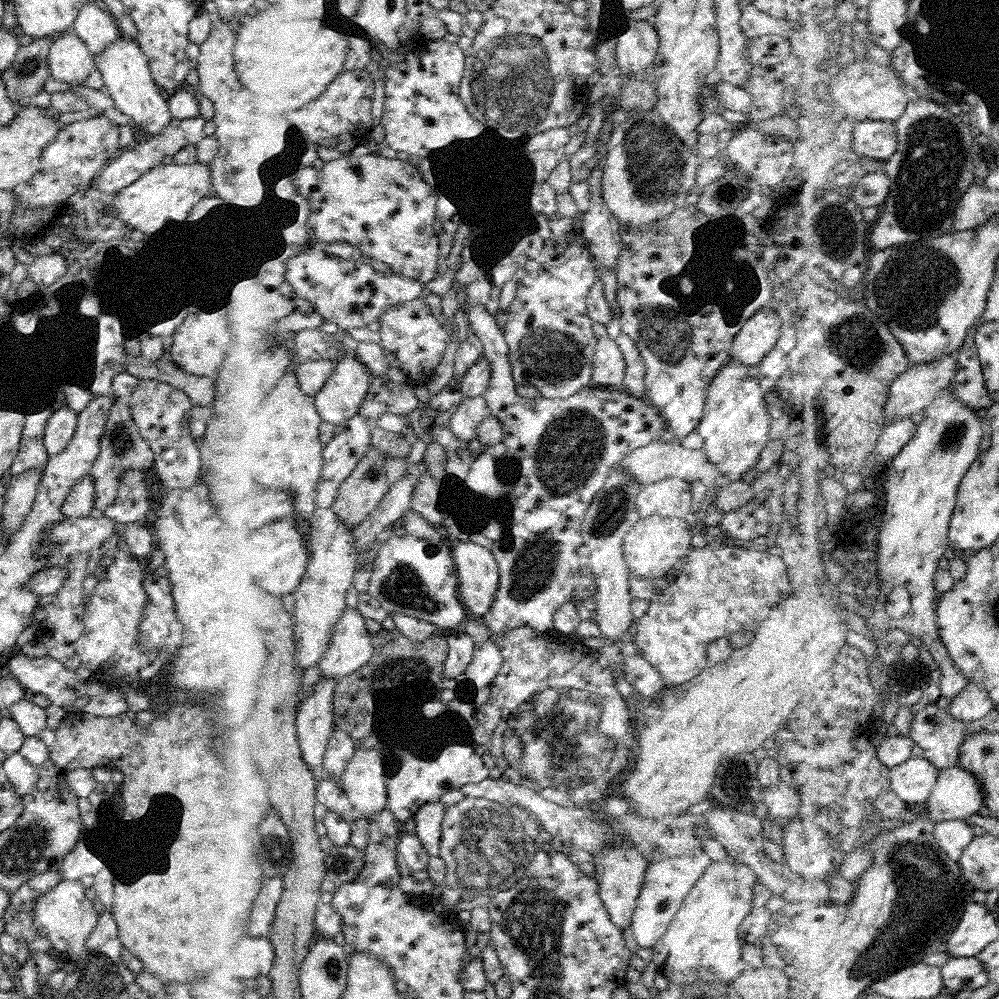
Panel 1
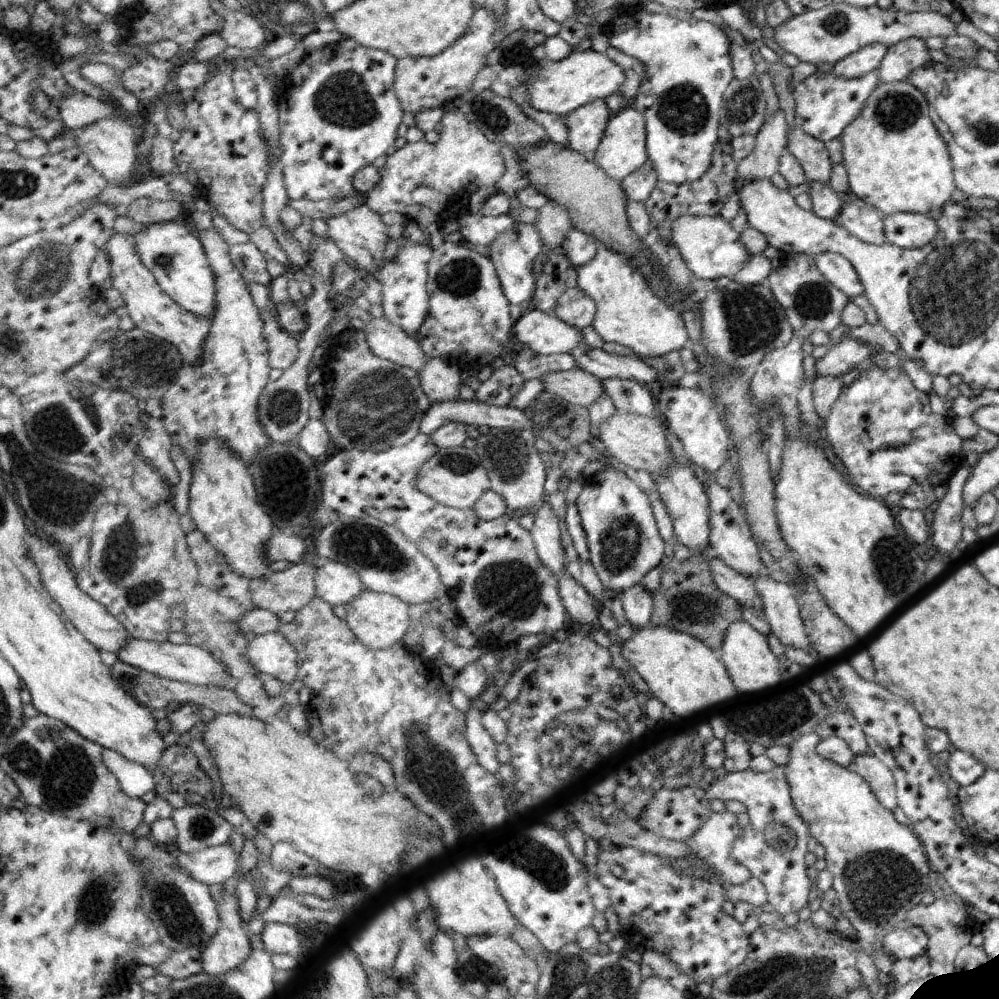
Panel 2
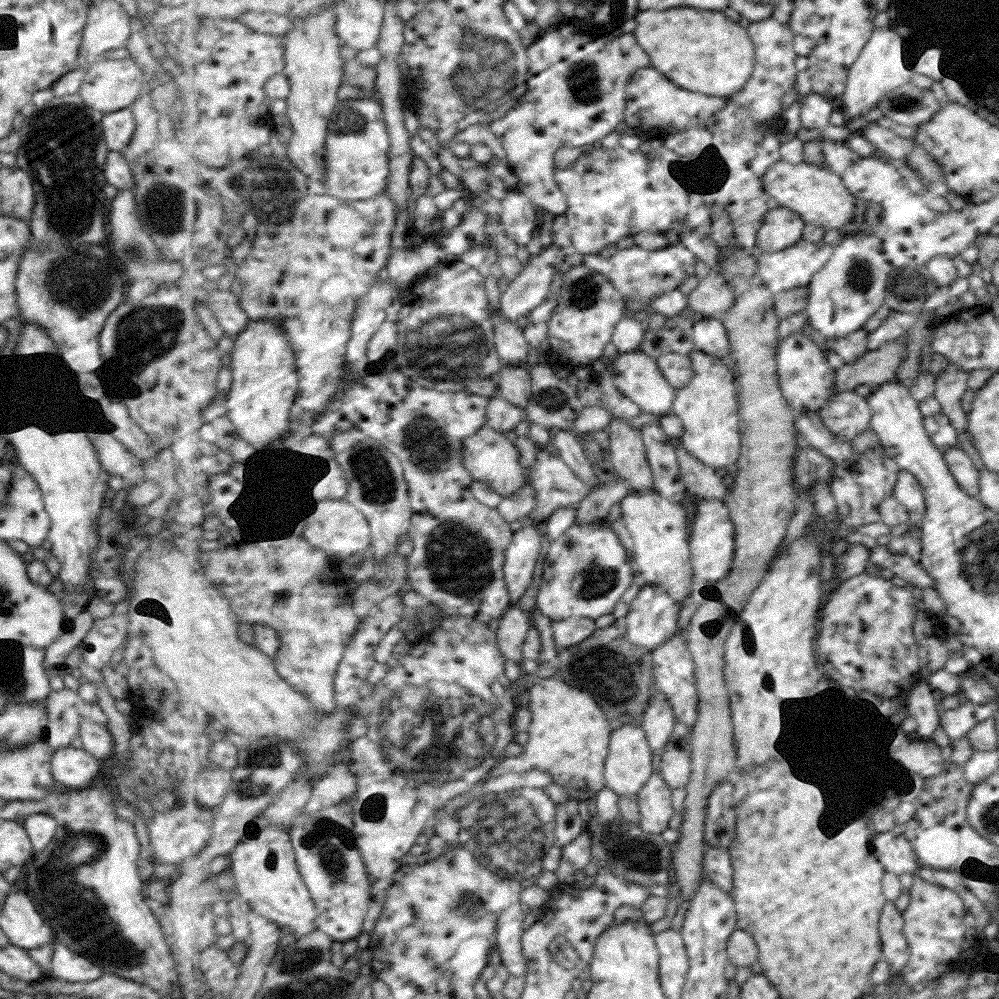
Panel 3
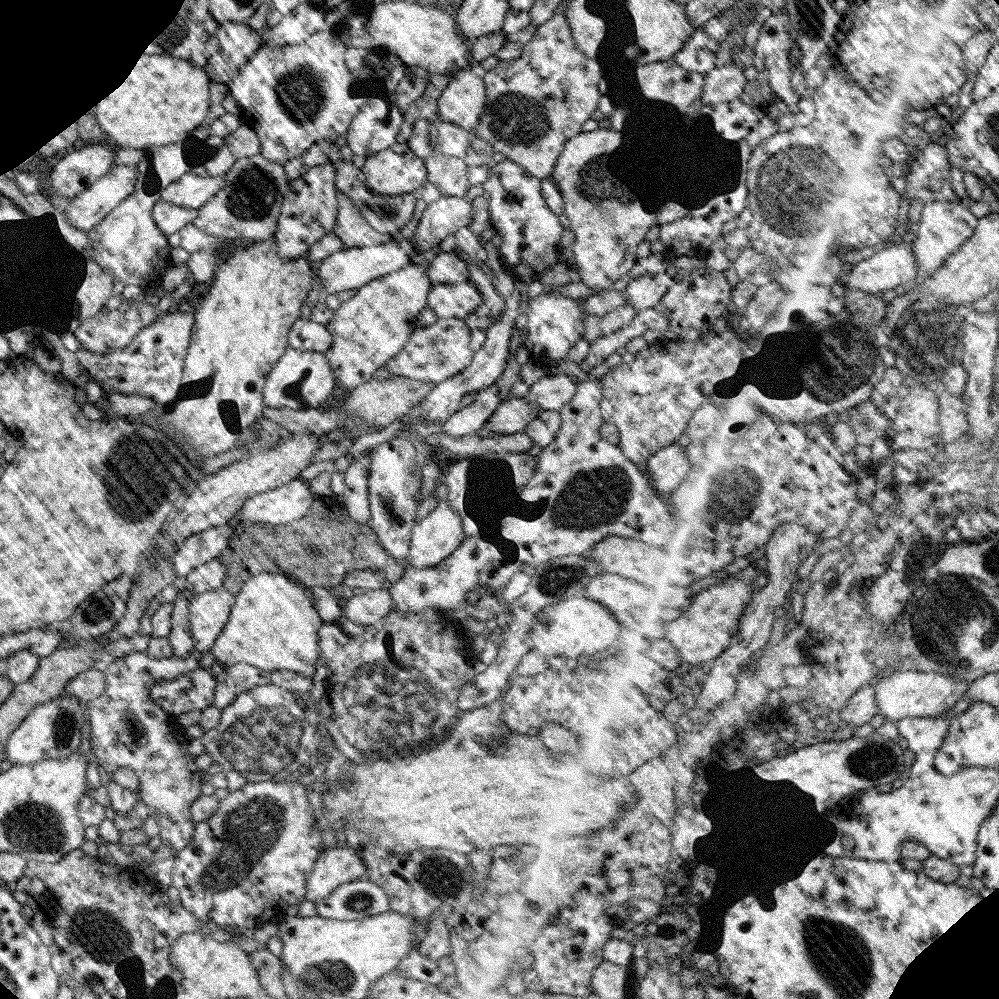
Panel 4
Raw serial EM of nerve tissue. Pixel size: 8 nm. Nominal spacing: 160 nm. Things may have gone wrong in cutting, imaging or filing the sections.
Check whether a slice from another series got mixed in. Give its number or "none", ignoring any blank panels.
none

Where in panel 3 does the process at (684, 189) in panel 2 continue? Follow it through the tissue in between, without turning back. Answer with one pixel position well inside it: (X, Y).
(854, 348)

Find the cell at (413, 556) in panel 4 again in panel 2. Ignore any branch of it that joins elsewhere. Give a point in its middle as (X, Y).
(549, 545)

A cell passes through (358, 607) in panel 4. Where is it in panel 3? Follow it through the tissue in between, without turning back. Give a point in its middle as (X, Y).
(512, 631)

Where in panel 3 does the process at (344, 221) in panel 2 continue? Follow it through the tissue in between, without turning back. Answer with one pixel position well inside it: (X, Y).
(520, 216)

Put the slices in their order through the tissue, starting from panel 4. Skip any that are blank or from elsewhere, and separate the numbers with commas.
4, 1, 3, 2

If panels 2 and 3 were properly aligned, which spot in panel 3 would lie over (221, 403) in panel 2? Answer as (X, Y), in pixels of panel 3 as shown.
(316, 265)

